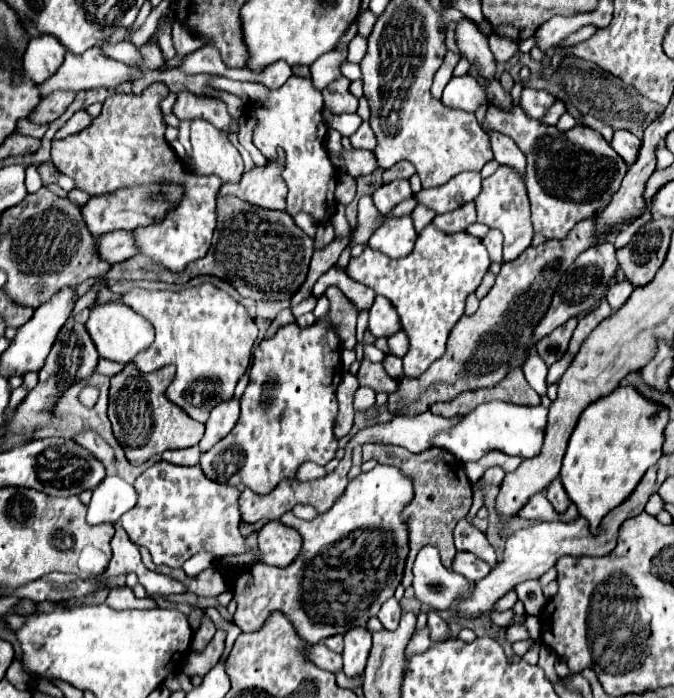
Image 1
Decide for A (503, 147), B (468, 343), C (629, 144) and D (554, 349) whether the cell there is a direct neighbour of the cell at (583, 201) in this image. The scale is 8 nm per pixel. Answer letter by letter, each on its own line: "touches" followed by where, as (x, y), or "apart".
A: touches (515, 143)
B: touches (571, 229)
C: touches (618, 154)
D: apart

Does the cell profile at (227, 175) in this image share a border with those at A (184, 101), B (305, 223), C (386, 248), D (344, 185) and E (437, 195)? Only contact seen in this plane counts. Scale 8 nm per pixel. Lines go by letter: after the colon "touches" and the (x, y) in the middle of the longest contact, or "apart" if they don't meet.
A: touches (208, 122)
B: apart
C: apart
D: apart
E: apart

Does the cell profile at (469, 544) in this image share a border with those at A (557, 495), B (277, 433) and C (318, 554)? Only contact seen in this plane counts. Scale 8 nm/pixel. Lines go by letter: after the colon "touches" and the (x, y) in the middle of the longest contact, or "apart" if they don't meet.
A: apart
B: apart
C: apart

